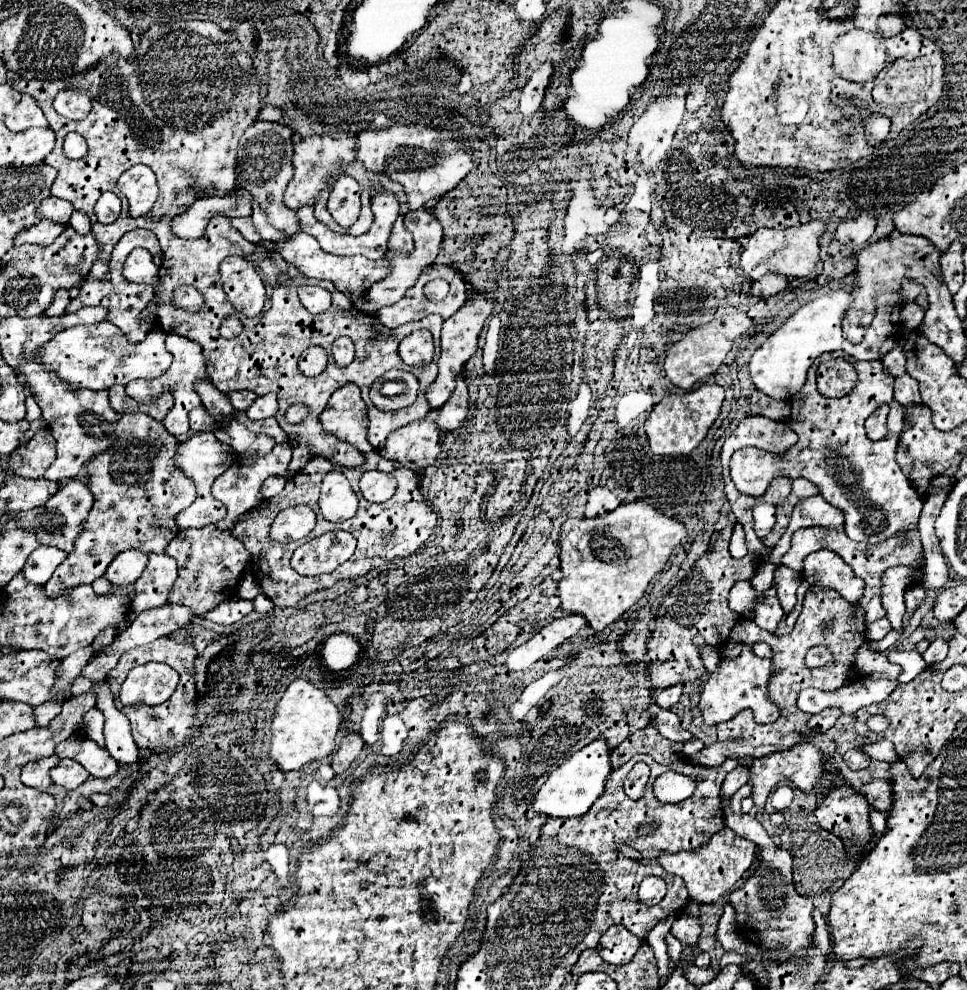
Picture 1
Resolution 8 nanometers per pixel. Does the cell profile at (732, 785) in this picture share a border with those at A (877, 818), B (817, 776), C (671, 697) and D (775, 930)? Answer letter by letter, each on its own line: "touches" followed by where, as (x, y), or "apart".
A: apart
B: touches (748, 774)
C: apart
D: touches (738, 789)

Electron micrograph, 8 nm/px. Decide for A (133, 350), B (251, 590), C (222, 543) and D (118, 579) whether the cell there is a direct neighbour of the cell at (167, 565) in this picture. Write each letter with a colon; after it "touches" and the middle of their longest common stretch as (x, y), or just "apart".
A: apart
B: apart
C: touches (177, 574)
D: touches (143, 570)

